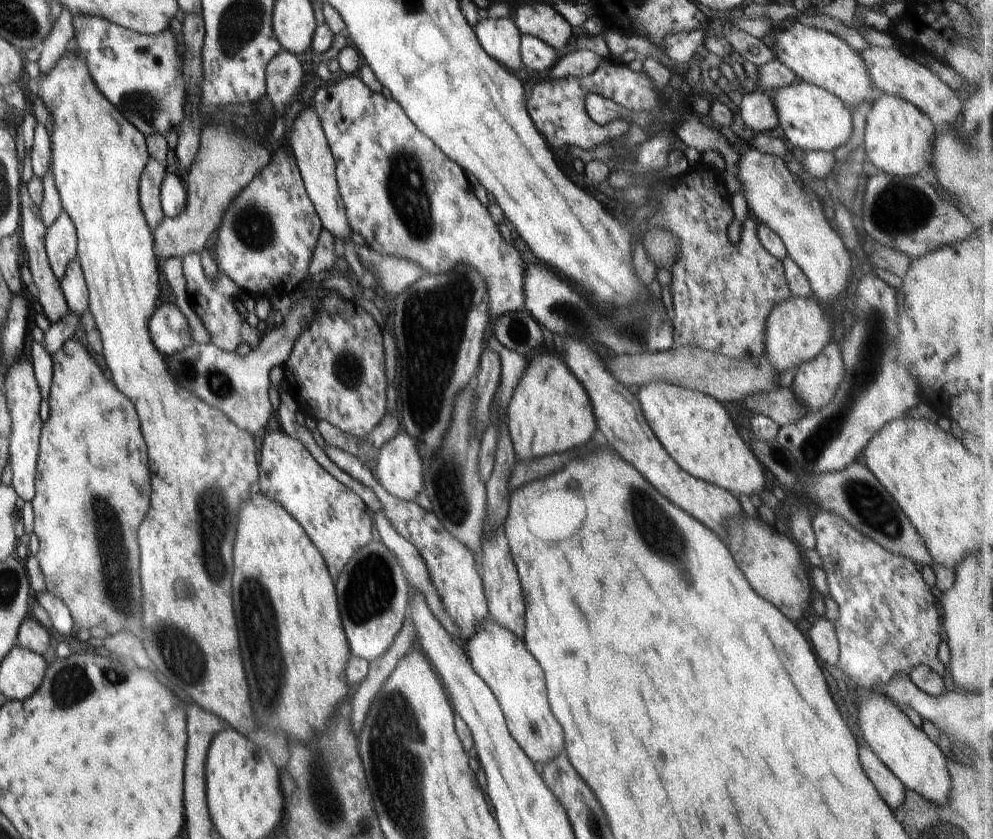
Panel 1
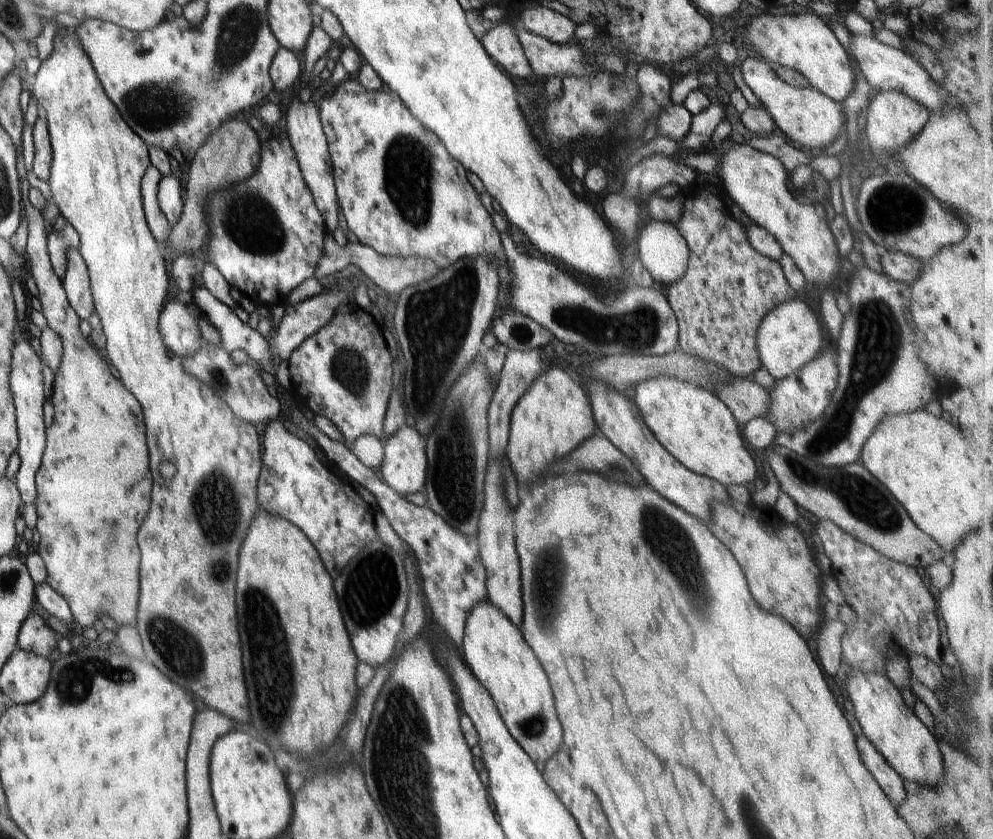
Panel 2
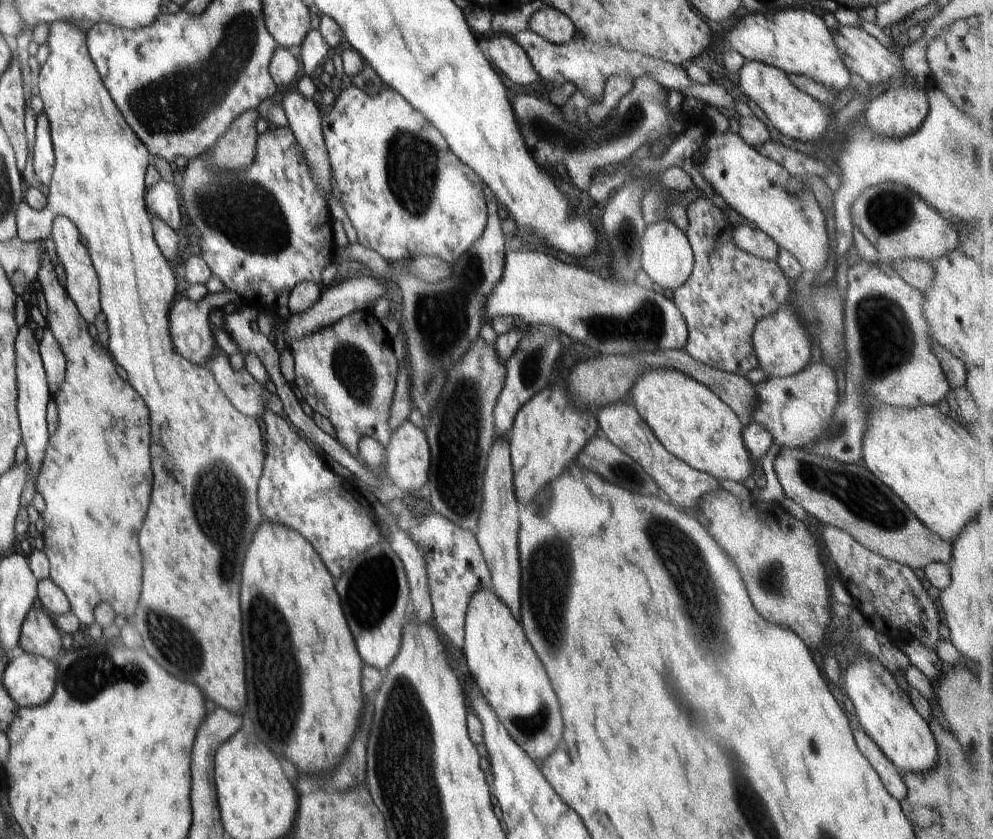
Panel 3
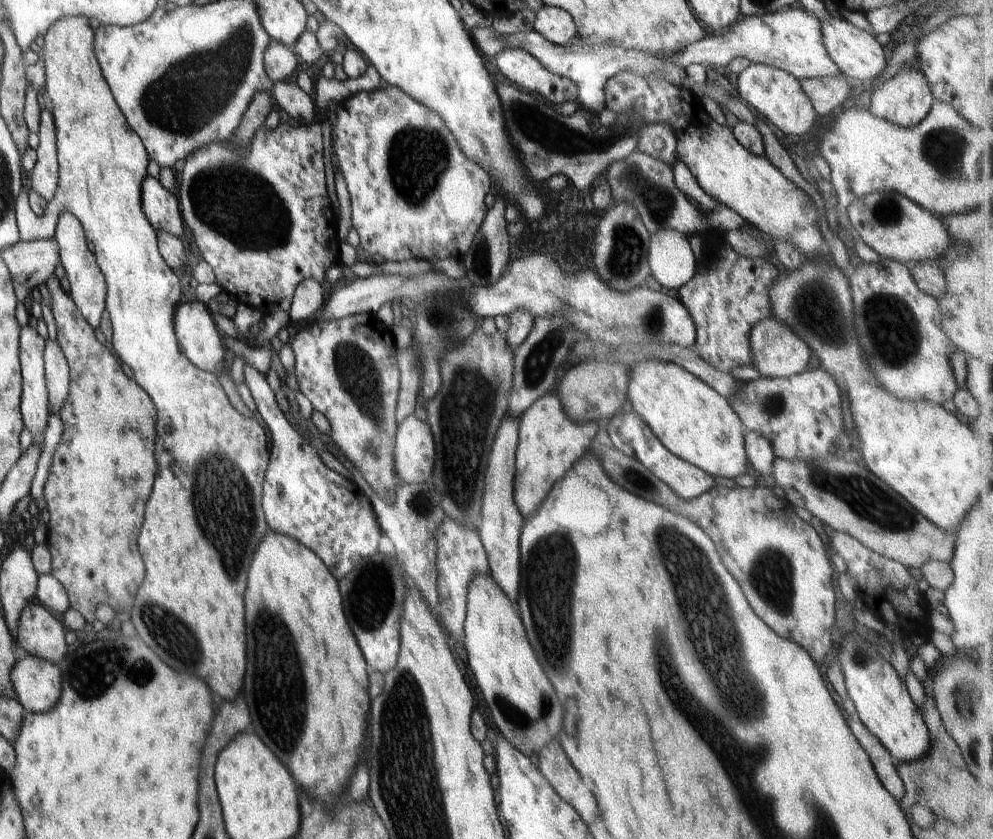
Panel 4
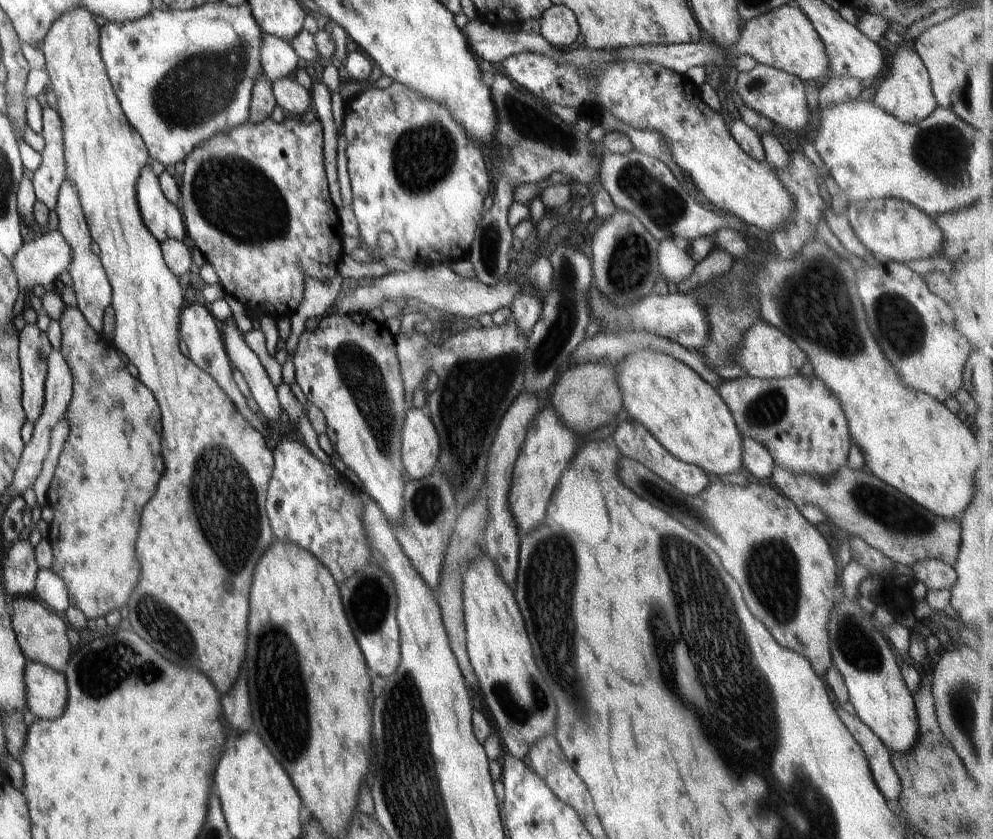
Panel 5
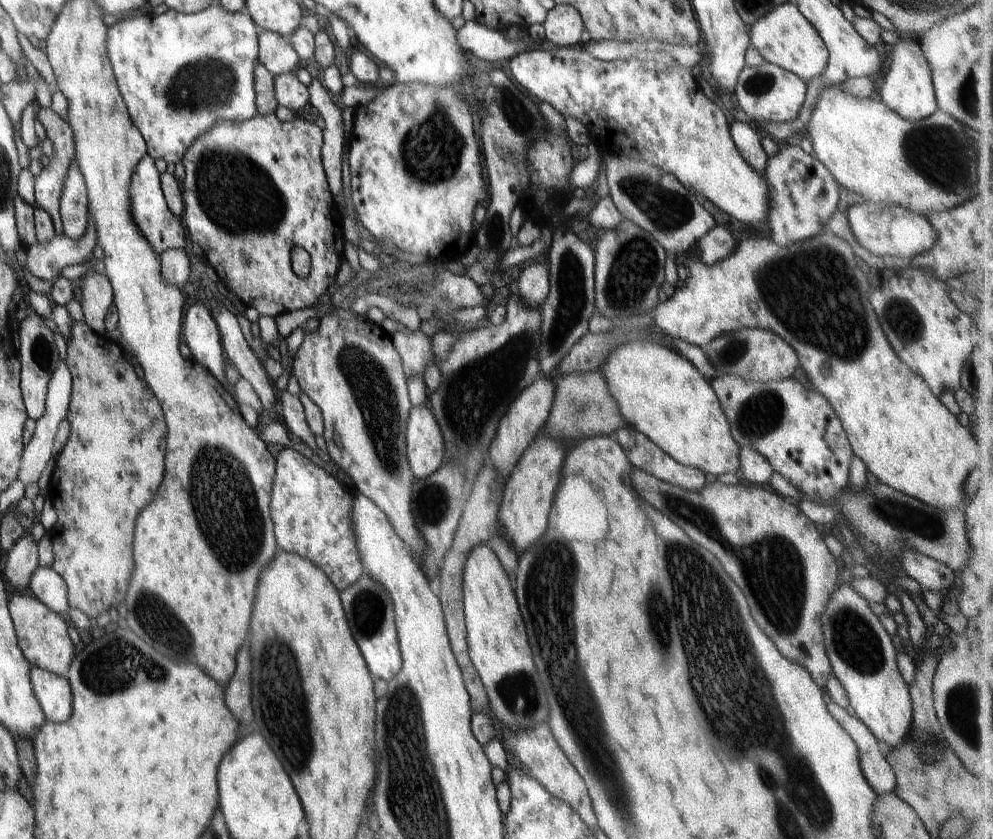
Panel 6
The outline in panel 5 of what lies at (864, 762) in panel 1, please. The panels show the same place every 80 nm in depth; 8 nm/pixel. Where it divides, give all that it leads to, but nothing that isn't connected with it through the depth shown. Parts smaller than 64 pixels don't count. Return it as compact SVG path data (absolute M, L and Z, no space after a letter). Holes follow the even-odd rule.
M834 704L835 711L854 740L864 751L868 768L874 784L880 789L884 798L896 803L901 791L901 782L891 765L891 753L887 746L857 716L850 716L844 708Z

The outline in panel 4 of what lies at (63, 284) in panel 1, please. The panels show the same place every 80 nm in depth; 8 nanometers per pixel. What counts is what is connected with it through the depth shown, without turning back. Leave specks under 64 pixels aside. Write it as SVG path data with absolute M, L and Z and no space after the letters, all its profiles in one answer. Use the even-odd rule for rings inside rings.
M63 210L56 219L54 238L59 244L61 264L69 280L69 295L90 323L90 326L98 333L101 325L102 313L107 297L107 284L96 262L94 253L88 249L88 241L82 223L70 211Z

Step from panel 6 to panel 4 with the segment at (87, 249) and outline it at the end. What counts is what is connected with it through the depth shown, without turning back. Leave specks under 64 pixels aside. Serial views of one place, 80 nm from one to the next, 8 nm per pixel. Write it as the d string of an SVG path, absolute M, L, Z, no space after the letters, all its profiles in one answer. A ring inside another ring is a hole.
M54 236L49 239L18 241L1 251L10 271L17 302L28 304L33 288L44 284L61 264L59 244Z

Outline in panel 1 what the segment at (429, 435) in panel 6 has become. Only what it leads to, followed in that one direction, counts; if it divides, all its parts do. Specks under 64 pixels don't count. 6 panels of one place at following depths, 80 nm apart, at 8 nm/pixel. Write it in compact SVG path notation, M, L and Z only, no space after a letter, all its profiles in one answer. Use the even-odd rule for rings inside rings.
M400 430L388 442L385 442L378 450L376 462L373 464L376 470L376 478L390 494L397 499L414 501L418 493L423 490L423 458L418 452L414 439L404 430Z

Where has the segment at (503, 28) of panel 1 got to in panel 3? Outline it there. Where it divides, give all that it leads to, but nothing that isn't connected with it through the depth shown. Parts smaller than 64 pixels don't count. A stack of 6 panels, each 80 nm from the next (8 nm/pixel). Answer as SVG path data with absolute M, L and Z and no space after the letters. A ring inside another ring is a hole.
M491 34L488 50L490 60L512 82L520 86L530 86L543 79L533 67L528 55L512 36Z

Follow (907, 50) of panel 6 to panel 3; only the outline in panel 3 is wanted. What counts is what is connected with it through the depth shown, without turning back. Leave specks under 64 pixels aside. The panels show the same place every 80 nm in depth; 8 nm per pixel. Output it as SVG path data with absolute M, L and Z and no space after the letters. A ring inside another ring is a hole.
M912 83L897 84L880 95L876 95L867 105L864 114L866 124L879 135L903 137L912 134L924 122L929 113L929 100L925 90Z

